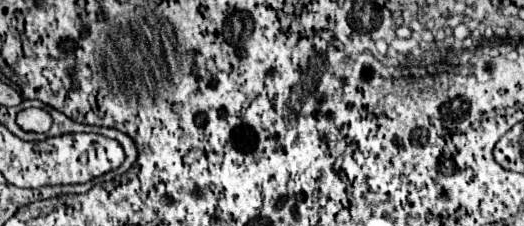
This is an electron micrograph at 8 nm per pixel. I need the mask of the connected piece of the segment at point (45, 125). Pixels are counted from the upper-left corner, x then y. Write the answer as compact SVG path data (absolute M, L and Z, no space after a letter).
M23 109L17 115L17 125L23 131L33 131L33 133L47 133L51 129L51 115L45 109Z

